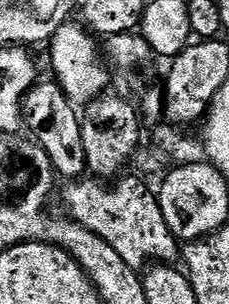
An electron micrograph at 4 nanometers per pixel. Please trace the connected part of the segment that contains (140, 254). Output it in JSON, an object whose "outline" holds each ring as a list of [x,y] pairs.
{"outline":[[[81,177],[67,182],[66,188],[58,195],[61,214],[73,223],[84,225],[84,229],[96,233],[96,237],[108,241],[108,245],[124,257],[129,267],[141,268],[145,259],[154,259],[150,261],[162,265],[173,264],[177,255],[179,258],[180,243],[168,229],[168,221],[164,221],[157,194],[138,179],[124,178],[111,183],[95,177]]]}

